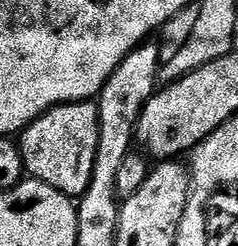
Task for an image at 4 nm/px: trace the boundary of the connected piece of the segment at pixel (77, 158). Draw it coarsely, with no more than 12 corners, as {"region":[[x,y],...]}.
{"region":[[96,101],[21,131],[28,177],[80,199],[99,148]]}

